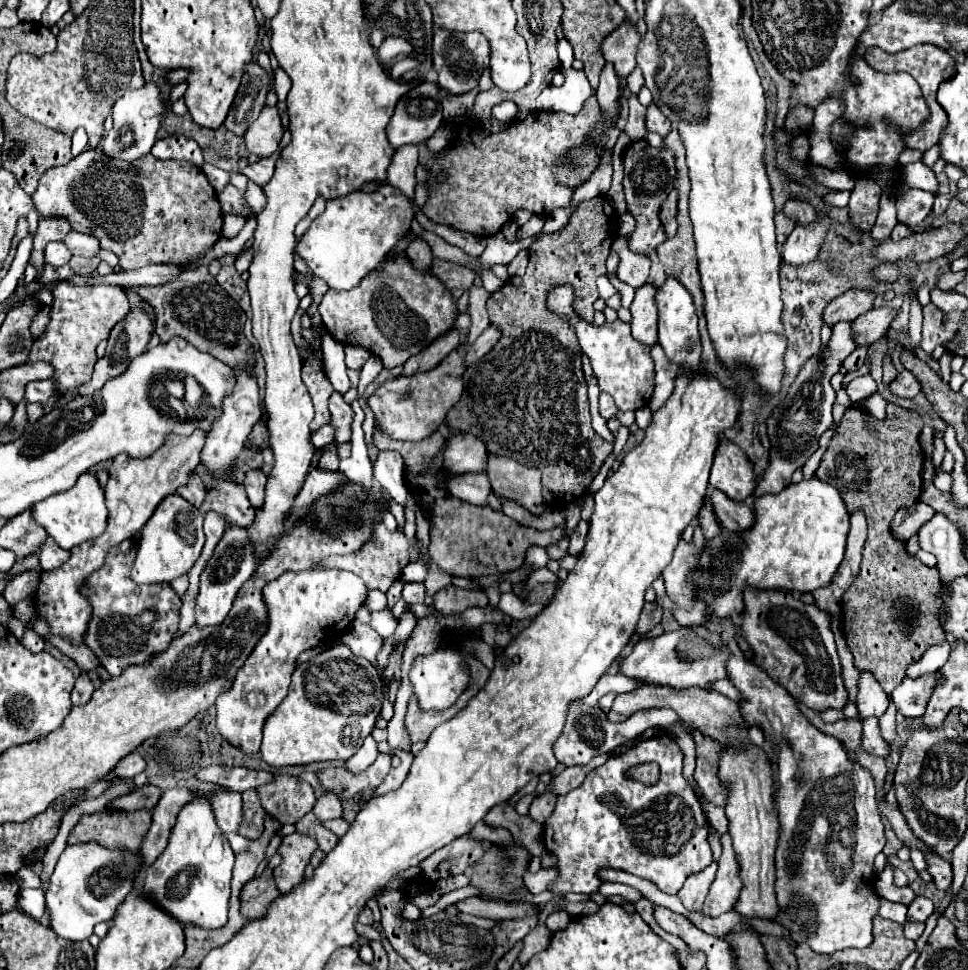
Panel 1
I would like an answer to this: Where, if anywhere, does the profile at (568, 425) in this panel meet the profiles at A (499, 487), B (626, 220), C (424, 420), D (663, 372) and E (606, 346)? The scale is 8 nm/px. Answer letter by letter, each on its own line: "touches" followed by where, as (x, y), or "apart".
A: touches (526, 465)
B: touches (618, 225)
C: touches (460, 396)
D: apart
E: touches (565, 319)

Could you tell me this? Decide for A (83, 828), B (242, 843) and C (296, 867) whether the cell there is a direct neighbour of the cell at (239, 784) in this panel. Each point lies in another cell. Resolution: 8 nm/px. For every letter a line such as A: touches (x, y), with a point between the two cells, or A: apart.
A: apart
B: apart
C: apart

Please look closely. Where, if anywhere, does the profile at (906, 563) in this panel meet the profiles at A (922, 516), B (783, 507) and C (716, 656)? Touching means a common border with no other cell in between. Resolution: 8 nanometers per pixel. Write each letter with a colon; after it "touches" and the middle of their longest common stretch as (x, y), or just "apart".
A: touches (893, 519)
B: touches (837, 490)
C: apart

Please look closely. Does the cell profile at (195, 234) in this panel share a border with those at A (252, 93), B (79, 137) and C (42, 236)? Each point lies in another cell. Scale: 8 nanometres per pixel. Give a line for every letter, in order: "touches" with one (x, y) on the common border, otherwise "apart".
A: apart
B: touches (80, 153)
C: touches (60, 215)

